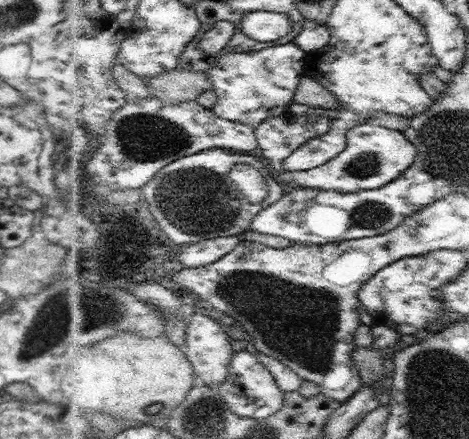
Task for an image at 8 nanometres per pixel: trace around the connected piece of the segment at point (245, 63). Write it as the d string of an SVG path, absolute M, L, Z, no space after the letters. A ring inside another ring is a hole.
M218 21L200 41L203 51L218 57L218 62L208 71L218 95L213 109L223 118L257 128L271 118L273 107L291 107L296 101L309 53L296 42L269 44L267 48L253 52L230 52L226 49L235 33L233 25L233 21Z

